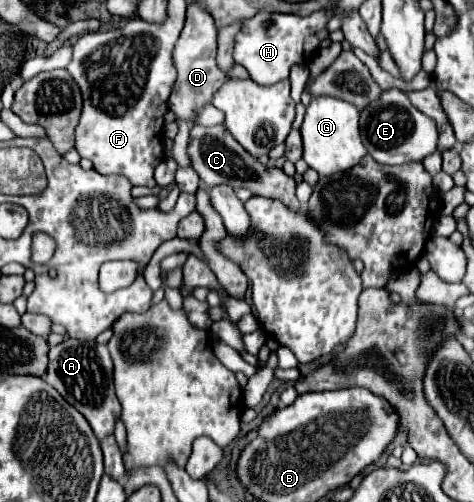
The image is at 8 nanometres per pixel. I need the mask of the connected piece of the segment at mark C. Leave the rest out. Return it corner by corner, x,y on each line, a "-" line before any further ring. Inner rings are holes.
195,125
191,129
191,139
189,139
189,157
191,157
193,169
199,173
201,181
205,185
209,185
209,187
215,187
215,185
221,185
221,183
231,185
233,189
245,187
253,195
279,199
279,201
287,203
293,209
299,209
301,207
301,203
295,197
297,181
293,177
285,175
283,169
279,169
279,167
265,167
261,161
257,161
253,155
249,155
233,139
233,135
227,131
225,125
215,125
215,127

